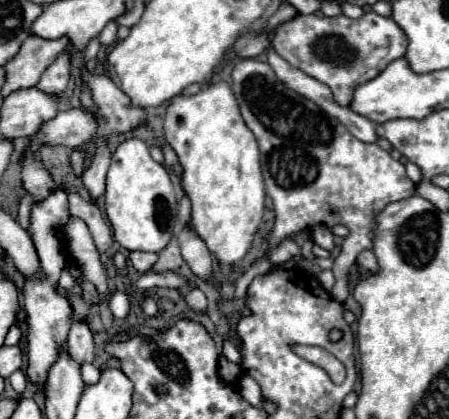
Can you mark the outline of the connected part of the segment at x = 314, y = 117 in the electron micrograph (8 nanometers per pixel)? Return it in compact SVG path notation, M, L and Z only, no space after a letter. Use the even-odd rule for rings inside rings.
M258 59L240 61L232 71L232 91L236 95L246 127L254 133L258 141L266 193L274 201L276 225L274 225L270 243L280 243L284 237L290 237L298 231L306 231L318 223L326 223L330 227L342 223L350 229L350 235L342 241L342 253L334 259L334 265L332 265L336 283L330 293L336 301L344 303L346 297L350 295L350 283L348 283L350 267L354 265L360 251L372 249L374 215L392 201L402 201L402 199L412 197L416 193L416 185L408 179L404 165L392 159L388 151L384 151L382 147L374 143L368 145L368 143L362 143L360 139L354 139L354 135L350 135L350 131L346 131L342 123L326 115L318 105L310 103L308 99L302 99L302 95L290 91L288 87L282 87L282 83L278 83L268 63L262 63Z

